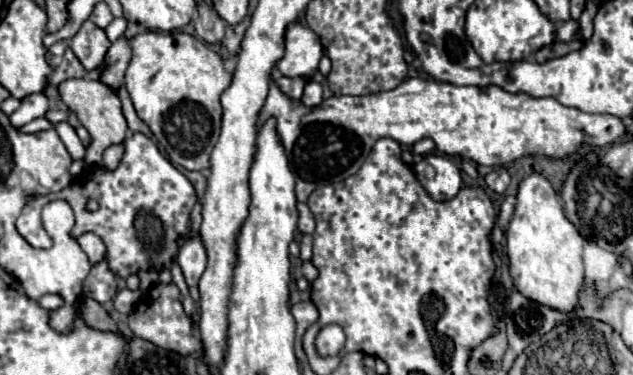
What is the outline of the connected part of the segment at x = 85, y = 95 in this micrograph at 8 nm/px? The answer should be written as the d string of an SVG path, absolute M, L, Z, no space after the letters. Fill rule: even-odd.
M72 78L72 80L64 80L58 86L58 94L62 98L62 102L66 104L68 110L72 110L80 124L90 132L92 136L92 144L86 150L84 162L88 166L102 166L102 152L112 146L118 144L126 138L128 126L126 126L126 118L122 114L122 102L120 98L114 94L114 90L110 86L106 86L100 80L90 80L90 78Z

